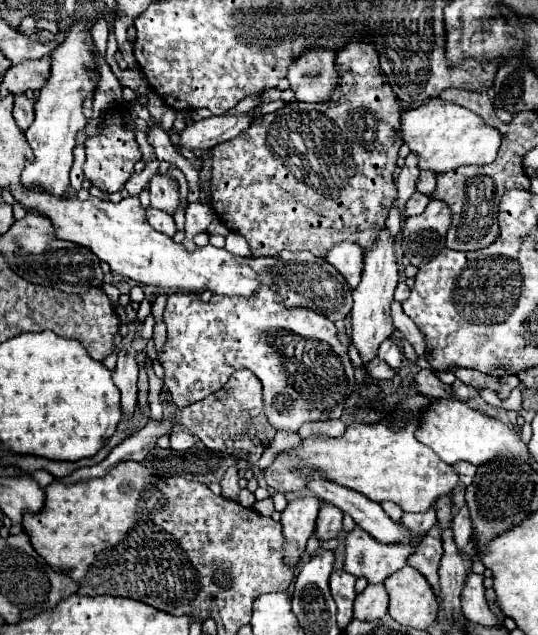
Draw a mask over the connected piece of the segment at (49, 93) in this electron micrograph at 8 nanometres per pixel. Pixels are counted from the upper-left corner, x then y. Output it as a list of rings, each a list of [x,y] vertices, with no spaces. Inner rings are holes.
[[[74,23],[70,29],[70,35],[66,41],[52,51],[52,71],[50,79],[38,93],[38,101],[34,105],[36,119],[26,129],[28,145],[32,147],[34,159],[26,161],[26,167],[22,171],[22,187],[24,189],[38,189],[42,193],[64,197],[68,191],[68,175],[72,167],[72,149],[74,149],[74,137],[76,133],[86,127],[88,119],[82,113],[82,101],[88,95],[94,95],[96,85],[90,81],[84,67],[96,67],[92,57],[92,47],[88,41],[88,29],[84,23]]]

